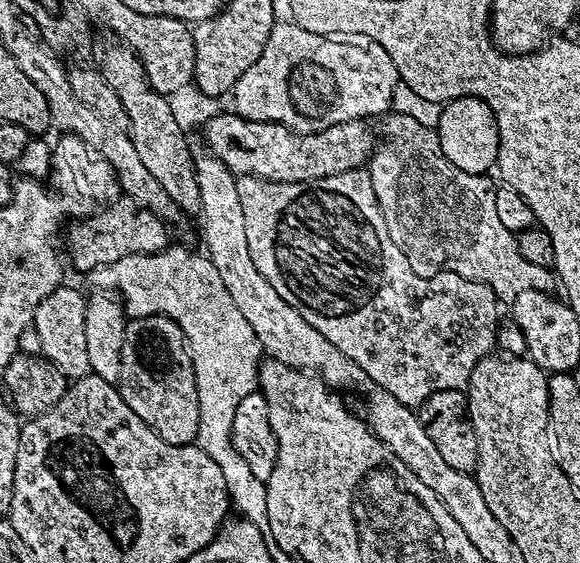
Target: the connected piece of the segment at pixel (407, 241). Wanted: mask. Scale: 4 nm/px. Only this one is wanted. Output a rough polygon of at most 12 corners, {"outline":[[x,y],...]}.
{"outline":[[390,113],[368,164],[388,233],[427,279],[502,301],[555,290],[456,169],[437,130]]}

